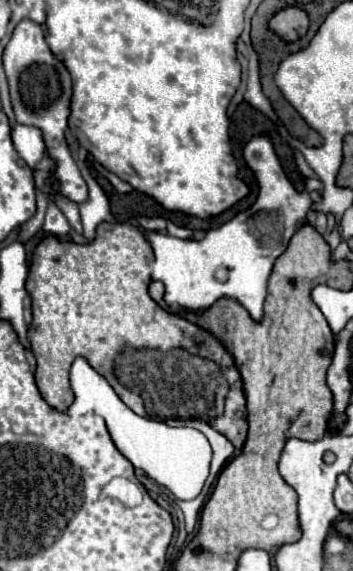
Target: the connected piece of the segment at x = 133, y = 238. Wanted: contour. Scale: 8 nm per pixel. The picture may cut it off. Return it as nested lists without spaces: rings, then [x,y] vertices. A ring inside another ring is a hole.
[[[102,222],[96,228],[94,240],[88,244],[58,240],[56,236],[46,236],[36,244],[36,248],[32,250],[32,262],[26,280],[26,290],[32,300],[32,324],[28,328],[28,342],[36,358],[36,386],[40,388],[42,398],[52,408],[56,408],[58,412],[68,410],[74,402],[72,388],[68,386],[68,372],[72,362],[82,356],[100,376],[108,380],[108,384],[116,390],[120,400],[132,412],[146,416],[140,396],[122,388],[112,374],[116,352],[122,346],[170,350],[188,344],[208,344],[206,352],[212,352],[212,360],[220,366],[230,384],[226,410],[220,418],[214,420],[212,428],[222,432],[234,444],[236,454],[240,454],[248,434],[246,420],[236,414],[238,410],[246,408],[240,372],[232,356],[214,336],[188,322],[186,318],[160,308],[148,296],[152,262],[154,254],[150,244],[142,236],[142,232],[130,224]]]

